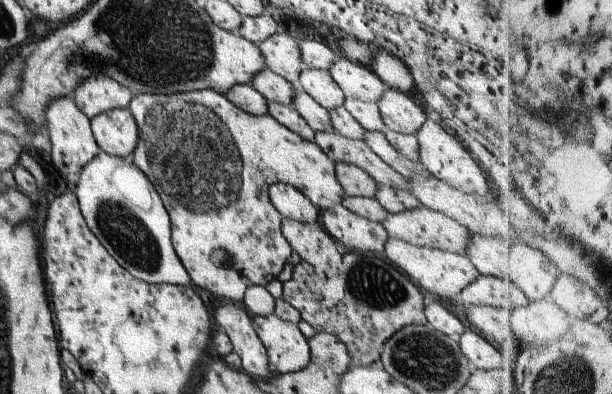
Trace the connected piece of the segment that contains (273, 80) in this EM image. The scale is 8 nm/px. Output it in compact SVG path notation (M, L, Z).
M268 68L253 77L252 85L269 103L276 102L287 106L293 103L295 85Z

